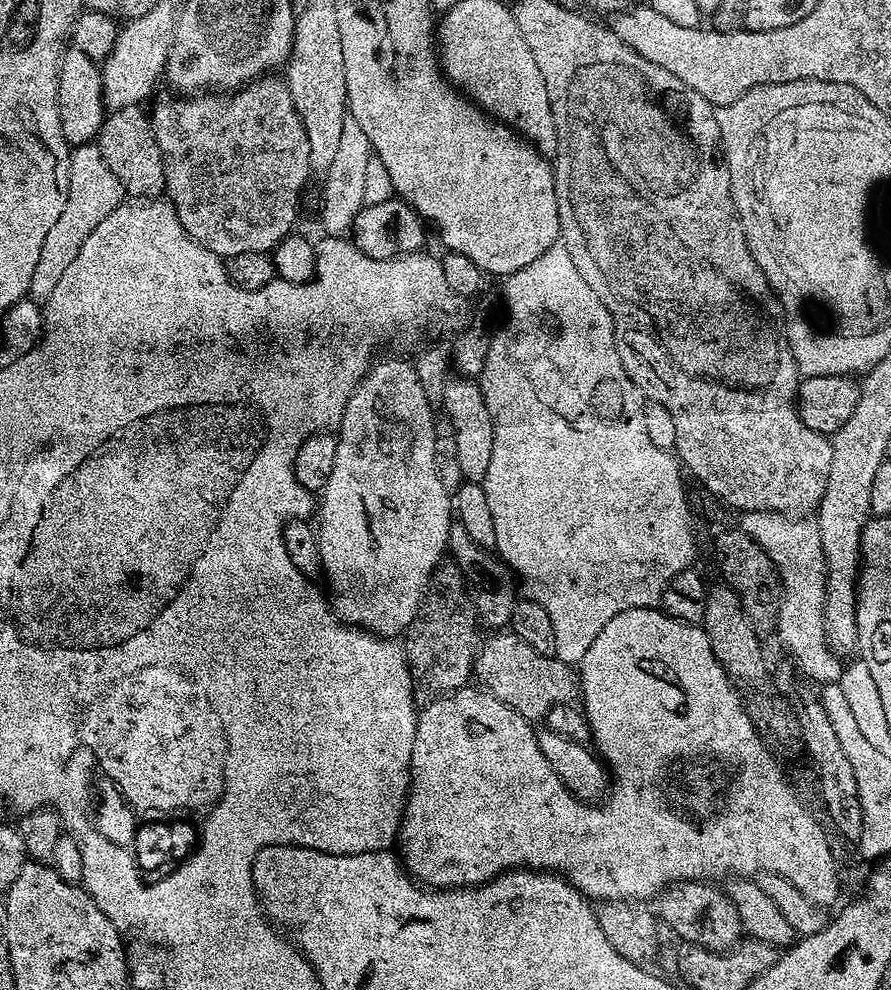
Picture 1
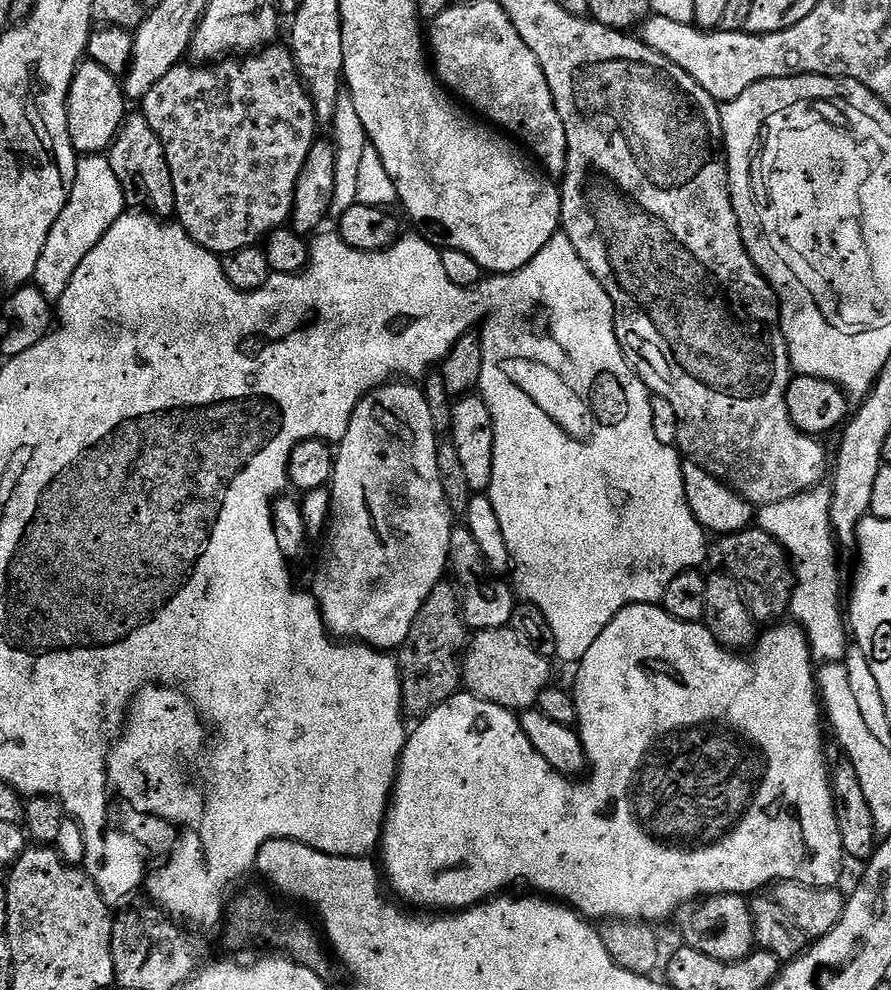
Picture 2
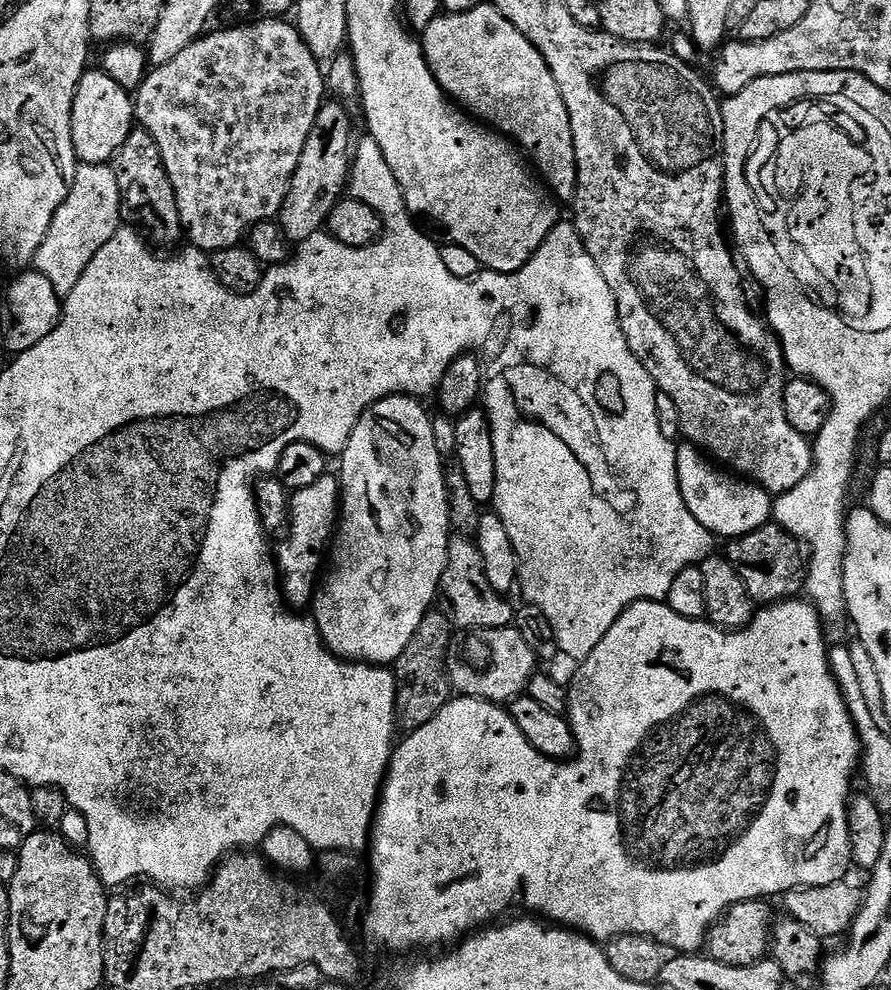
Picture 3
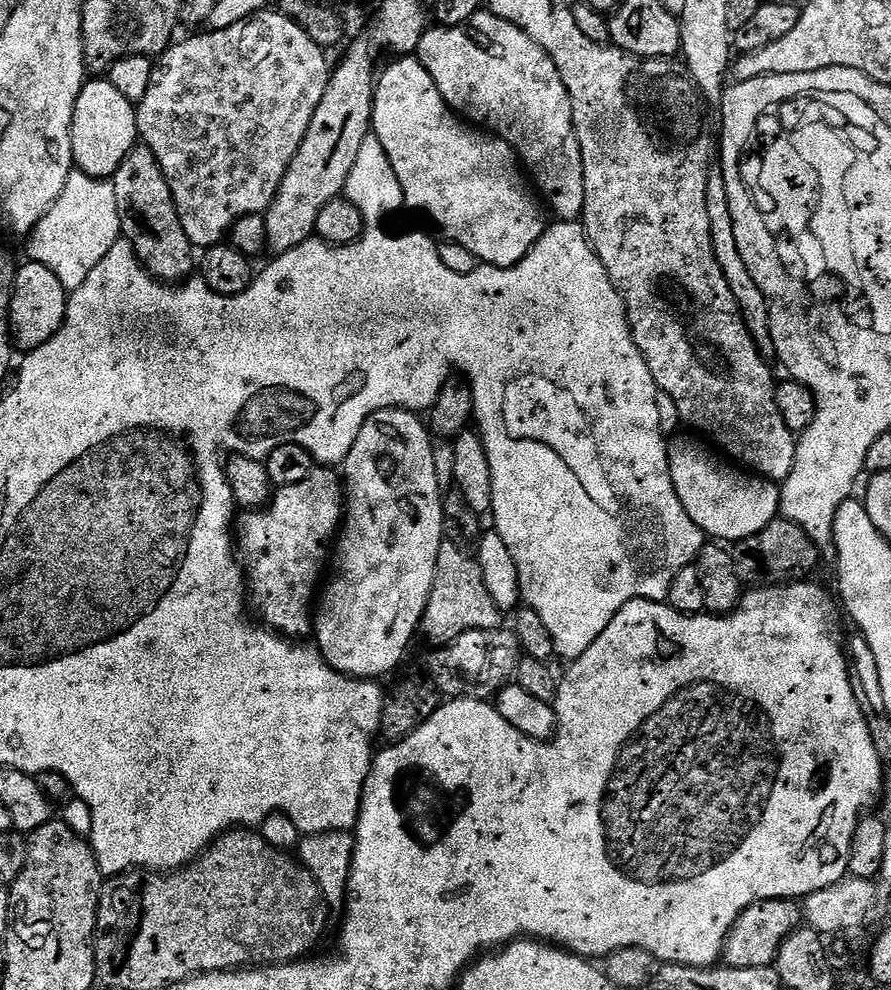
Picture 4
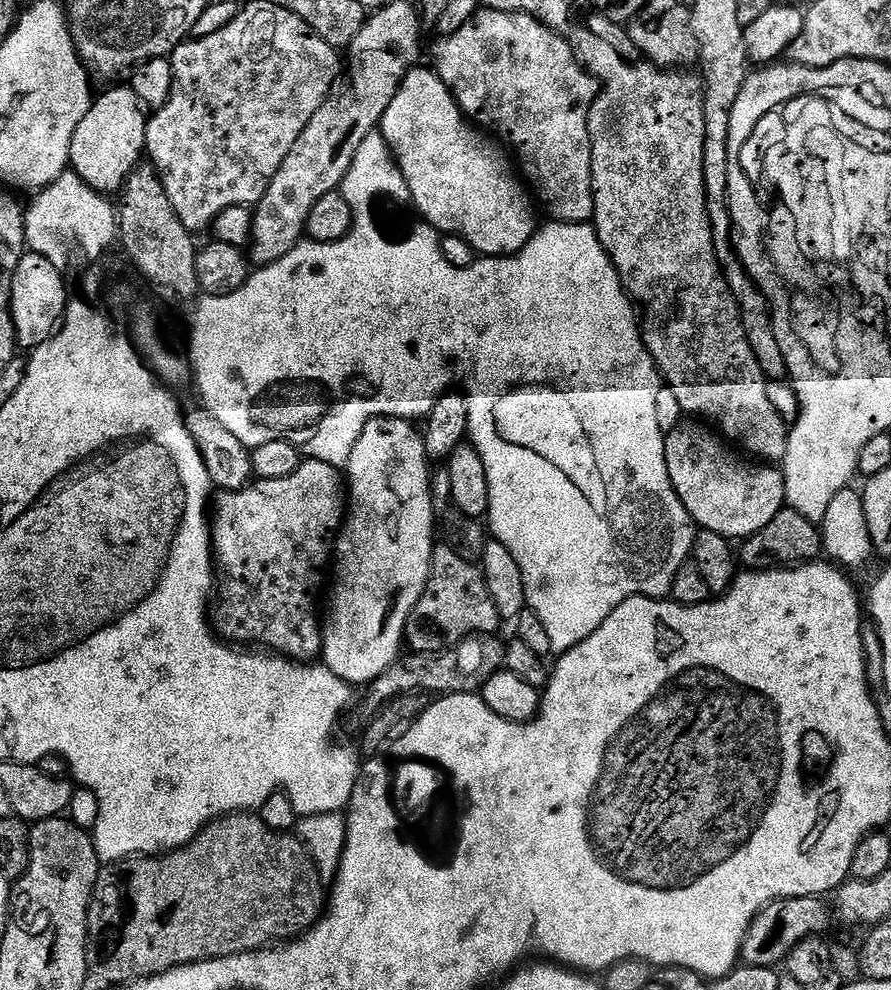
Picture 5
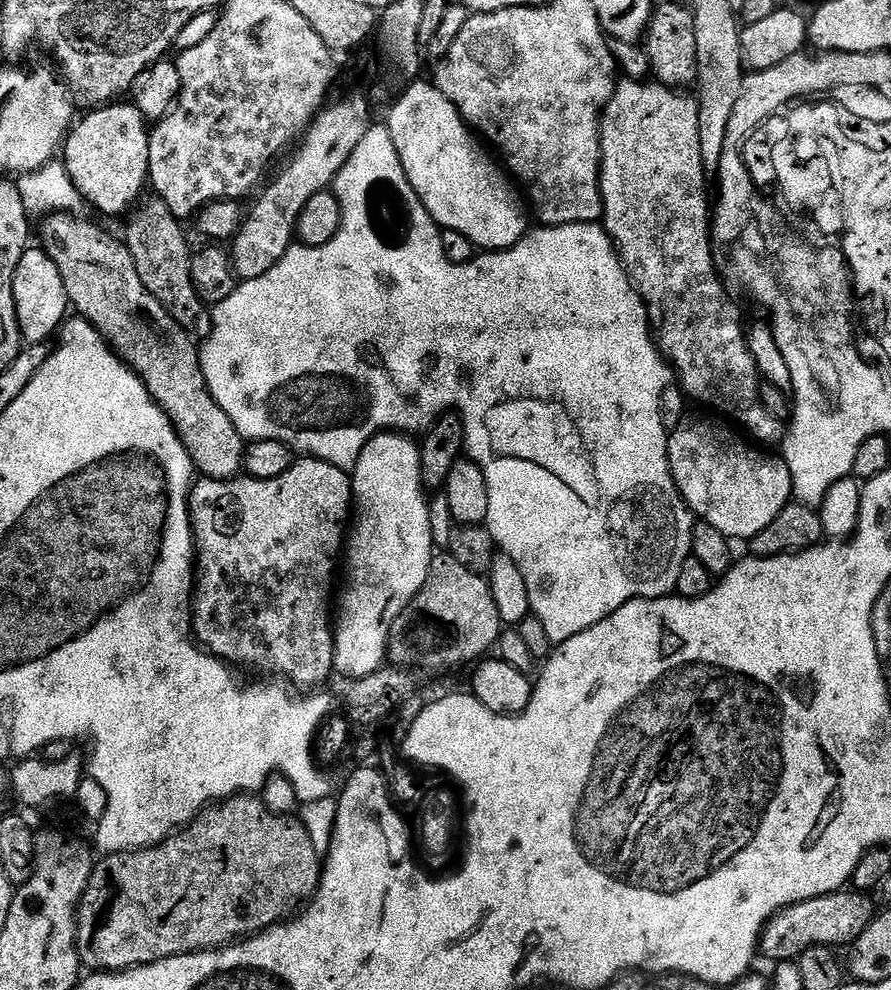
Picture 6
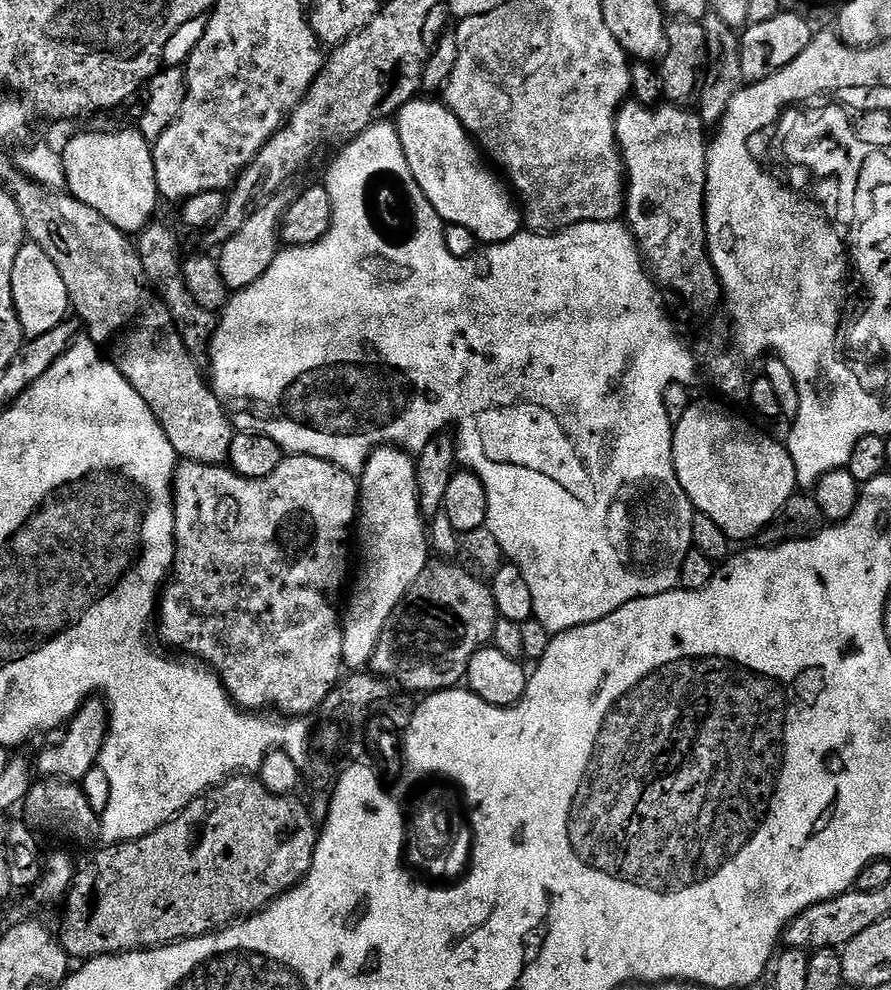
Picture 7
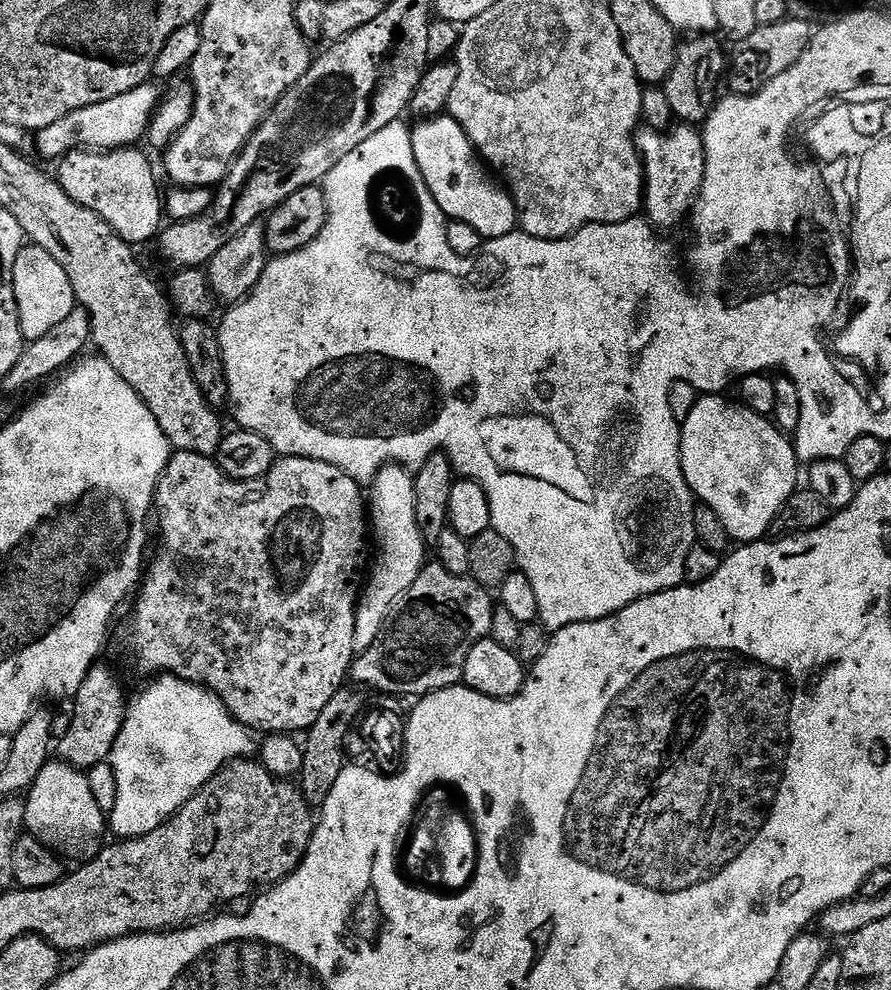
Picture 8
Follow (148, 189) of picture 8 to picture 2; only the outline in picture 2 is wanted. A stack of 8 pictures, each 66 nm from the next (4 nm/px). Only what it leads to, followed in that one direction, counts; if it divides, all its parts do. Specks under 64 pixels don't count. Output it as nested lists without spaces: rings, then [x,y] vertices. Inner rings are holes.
[[[91,62],[81,63],[74,74],[74,82],[68,95],[68,129],[70,142],[77,153],[85,157],[107,153],[116,140],[126,115],[126,97],[117,77],[110,75],[102,66]]]

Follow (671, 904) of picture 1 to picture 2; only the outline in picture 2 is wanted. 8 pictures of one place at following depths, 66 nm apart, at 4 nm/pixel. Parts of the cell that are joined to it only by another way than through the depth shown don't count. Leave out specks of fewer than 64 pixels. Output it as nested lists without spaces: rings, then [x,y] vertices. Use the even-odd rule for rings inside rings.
[[[726,892],[722,896],[707,897],[689,907],[683,916],[683,943],[687,947],[702,950],[702,954],[710,958],[718,958],[718,962],[738,962],[757,947],[752,905],[743,895]]]

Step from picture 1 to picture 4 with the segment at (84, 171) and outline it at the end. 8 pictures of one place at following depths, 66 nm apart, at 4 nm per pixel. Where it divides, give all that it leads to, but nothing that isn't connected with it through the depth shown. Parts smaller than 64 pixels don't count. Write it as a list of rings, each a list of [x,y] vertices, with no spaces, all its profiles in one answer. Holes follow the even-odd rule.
[[[74,170],[68,175],[62,194],[41,218],[34,231],[29,233],[28,255],[26,256],[29,261],[46,266],[50,272],[54,273],[66,291],[73,292],[82,286],[91,270],[94,270],[98,262],[110,252],[111,246],[121,239],[120,232],[121,219],[118,218],[117,198],[111,181],[94,179],[85,172]]]

